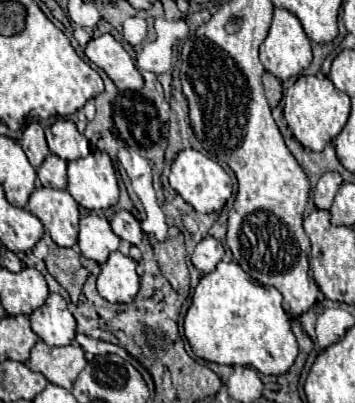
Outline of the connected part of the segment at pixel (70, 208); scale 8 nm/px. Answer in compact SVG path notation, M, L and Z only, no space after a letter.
M46 187L36 189L30 195L28 209L32 215L36 215L42 221L44 229L50 231L50 235L58 247L74 247L74 243L78 241L78 215L80 215L80 211L78 211L78 203L74 201L74 197L66 189L46 189Z

